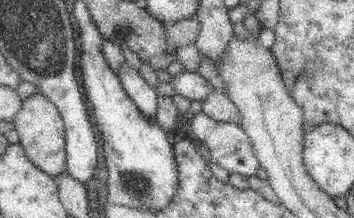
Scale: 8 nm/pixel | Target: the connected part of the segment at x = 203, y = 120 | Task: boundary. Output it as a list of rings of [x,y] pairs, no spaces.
[[[204,112],[196,114],[191,125],[191,137],[208,148],[212,163],[246,178],[260,170],[252,142],[240,125],[212,120]]]

